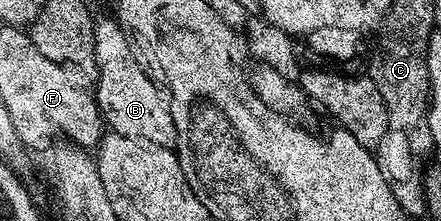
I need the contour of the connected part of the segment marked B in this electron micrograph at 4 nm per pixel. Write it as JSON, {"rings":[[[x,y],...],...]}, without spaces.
{"rings":[[[112,18],[97,19],[92,33],[96,55],[95,76],[97,75],[94,99],[100,105],[100,114],[107,127],[123,136],[142,140],[145,144],[175,145],[176,127],[165,97],[157,81],[150,79],[142,70],[142,66],[138,66],[120,25]]]}

